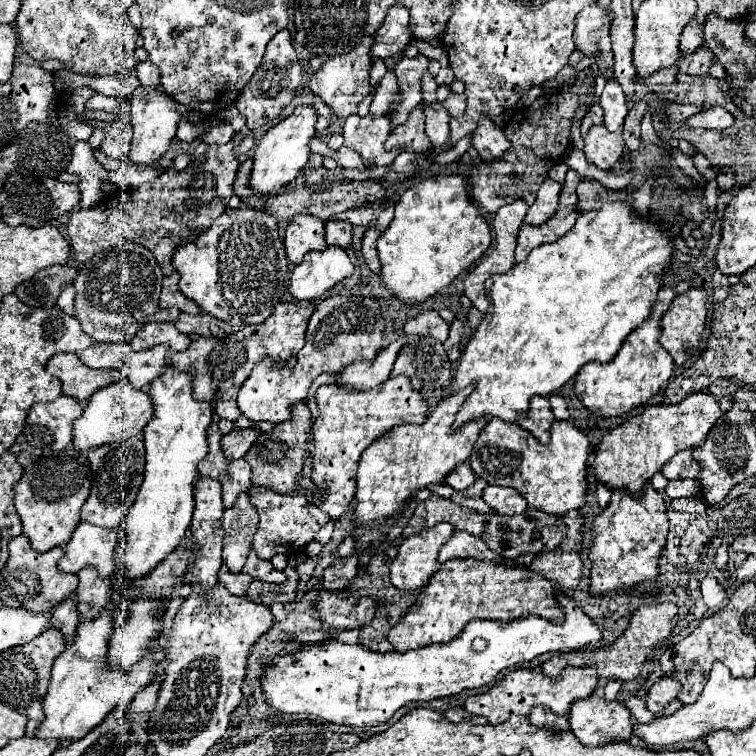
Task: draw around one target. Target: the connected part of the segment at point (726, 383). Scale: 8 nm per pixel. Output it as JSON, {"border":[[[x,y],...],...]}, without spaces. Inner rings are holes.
{"border":[[[718,378],[714,384],[710,384],[708,392],[710,392],[710,394],[714,394],[714,396],[736,396],[738,388],[736,388],[736,384],[734,384],[732,380]]]}

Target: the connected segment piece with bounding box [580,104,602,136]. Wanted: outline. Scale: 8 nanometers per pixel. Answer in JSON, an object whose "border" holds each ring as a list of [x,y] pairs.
{"border":[[[594,104],[594,106],[588,110],[586,118],[582,120],[580,132],[586,136],[586,134],[588,134],[588,128],[590,128],[590,126],[594,126],[594,124],[602,124],[602,108],[600,108],[598,104]]]}

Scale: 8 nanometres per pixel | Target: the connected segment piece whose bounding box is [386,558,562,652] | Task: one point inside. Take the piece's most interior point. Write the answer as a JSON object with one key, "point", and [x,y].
{"point":[462,590]}

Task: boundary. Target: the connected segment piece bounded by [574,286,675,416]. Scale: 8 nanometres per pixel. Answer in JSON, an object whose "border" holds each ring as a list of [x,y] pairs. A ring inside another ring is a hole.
{"border":[[[662,287],[650,316],[642,322],[642,326],[638,326],[638,330],[632,330],[632,334],[624,340],[618,354],[608,364],[586,364],[578,372],[574,384],[576,396],[596,416],[620,416],[634,410],[636,406],[646,404],[674,374],[674,360],[658,342],[660,320],[674,298],[674,289]]]}

